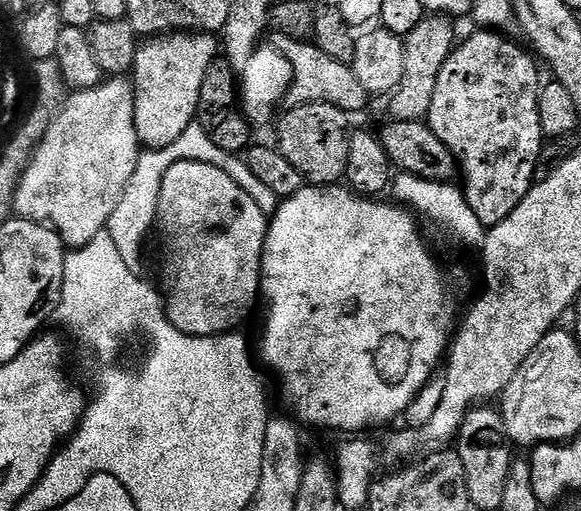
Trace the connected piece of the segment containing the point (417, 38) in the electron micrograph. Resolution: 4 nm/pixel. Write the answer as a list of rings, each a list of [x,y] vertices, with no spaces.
[[[426,16],[410,34],[405,35],[404,80],[400,80],[397,90],[389,99],[390,110],[395,119],[400,121],[421,122],[429,115],[432,108],[432,96],[436,96],[436,79],[440,68],[448,60],[451,50],[456,45],[454,38],[455,23],[446,16]]]

